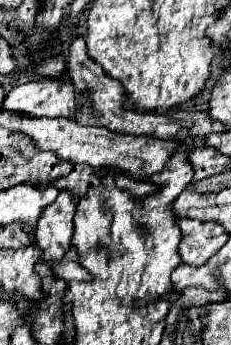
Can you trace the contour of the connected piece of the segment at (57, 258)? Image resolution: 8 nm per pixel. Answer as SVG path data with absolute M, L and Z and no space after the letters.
M61 190L51 206L45 206L37 222L35 244L43 250L43 264L61 262L71 248L75 200L69 190Z

